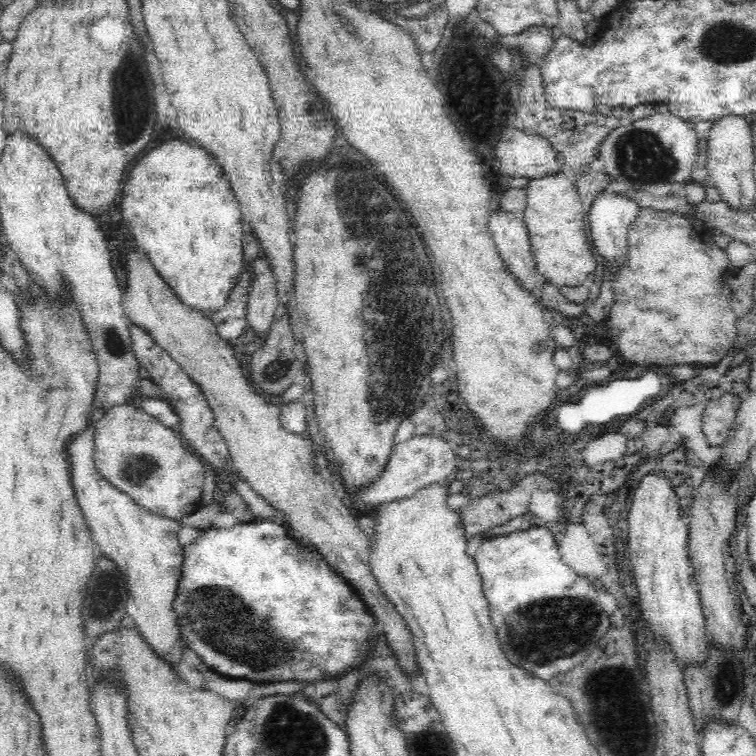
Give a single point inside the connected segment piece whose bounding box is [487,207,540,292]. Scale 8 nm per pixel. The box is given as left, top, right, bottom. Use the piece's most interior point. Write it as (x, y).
(510, 234)

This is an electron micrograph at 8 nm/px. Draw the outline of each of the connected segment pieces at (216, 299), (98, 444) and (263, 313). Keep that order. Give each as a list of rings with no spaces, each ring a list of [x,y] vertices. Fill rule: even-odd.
[[[168,140],[160,146],[153,148],[128,172],[126,182],[122,183],[122,198],[120,208],[122,208],[122,219],[124,226],[128,229],[136,246],[144,250],[146,259],[150,261],[158,274],[172,287],[174,293],[182,299],[182,302],[188,303],[192,308],[196,308],[202,312],[220,309],[227,297],[228,291],[235,285],[239,274],[243,271],[243,229],[241,223],[241,212],[239,202],[236,200],[235,194],[231,189],[229,180],[224,176],[223,167],[216,161],[215,156],[209,152],[206,147],[196,146],[196,144],[188,144],[182,140]]]
[[[120,403],[106,410],[103,417],[94,423],[93,465],[104,481],[127,494],[134,504],[156,516],[180,521],[201,508],[202,484],[204,484],[204,473],[208,468],[200,455],[188,452],[182,446],[182,439],[177,428],[167,427],[156,417],[136,408],[134,403]]]
[[[260,252],[258,260],[252,264],[254,279],[249,288],[247,302],[247,328],[254,332],[256,338],[262,338],[269,333],[274,312],[276,312],[277,298],[273,292],[273,278],[269,274],[267,262]]]

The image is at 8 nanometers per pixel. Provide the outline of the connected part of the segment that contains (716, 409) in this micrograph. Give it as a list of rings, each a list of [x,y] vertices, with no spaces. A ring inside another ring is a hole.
[[[724,393],[706,404],[702,430],[710,446],[721,446],[733,425],[742,396]]]

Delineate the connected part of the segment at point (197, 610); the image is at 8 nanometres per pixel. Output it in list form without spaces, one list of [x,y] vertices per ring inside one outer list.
[[[252,520],[250,523],[240,522],[229,529],[210,527],[203,531],[195,542],[184,546],[183,551],[184,573],[177,591],[174,609],[178,615],[180,629],[183,630],[187,646],[202,658],[202,664],[207,666],[210,671],[218,672],[228,678],[260,682],[260,684],[307,682],[312,685],[316,682],[342,678],[350,672],[356,672],[366,664],[366,660],[372,658],[379,634],[376,632],[376,617],[370,608],[359,598],[358,592],[348,583],[348,580],[335,573],[334,568],[328,564],[316,547],[304,539],[297,539],[291,535],[290,530],[280,522]]]

